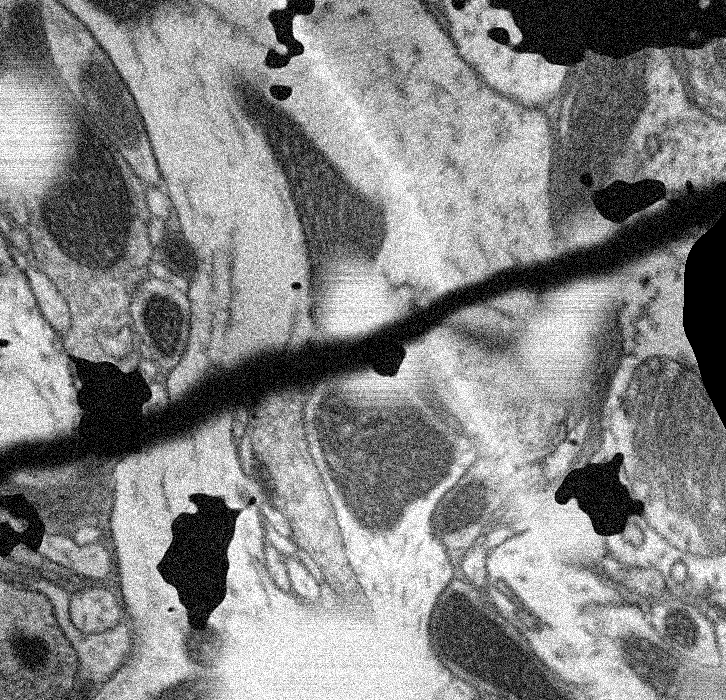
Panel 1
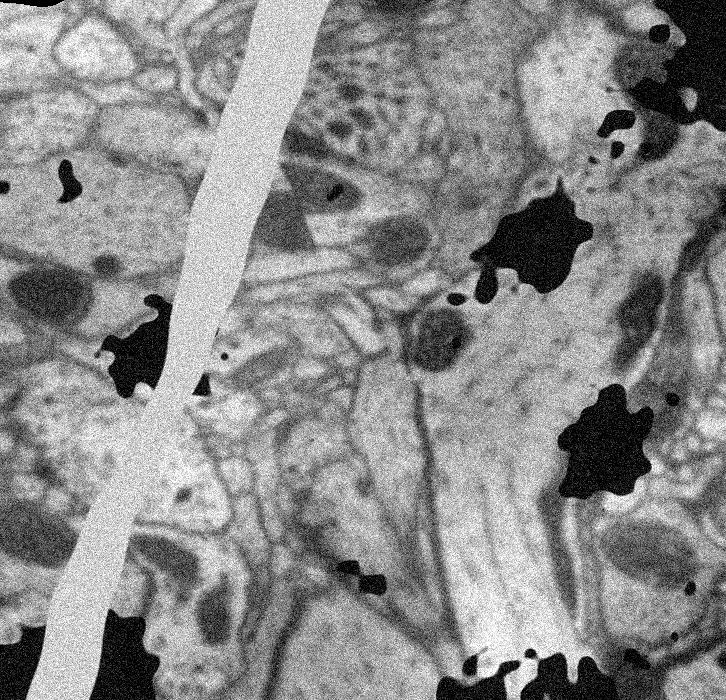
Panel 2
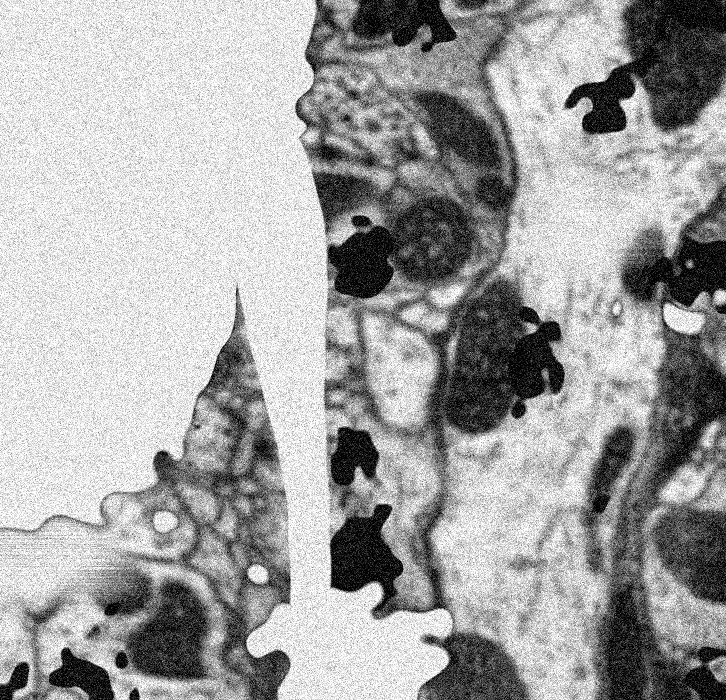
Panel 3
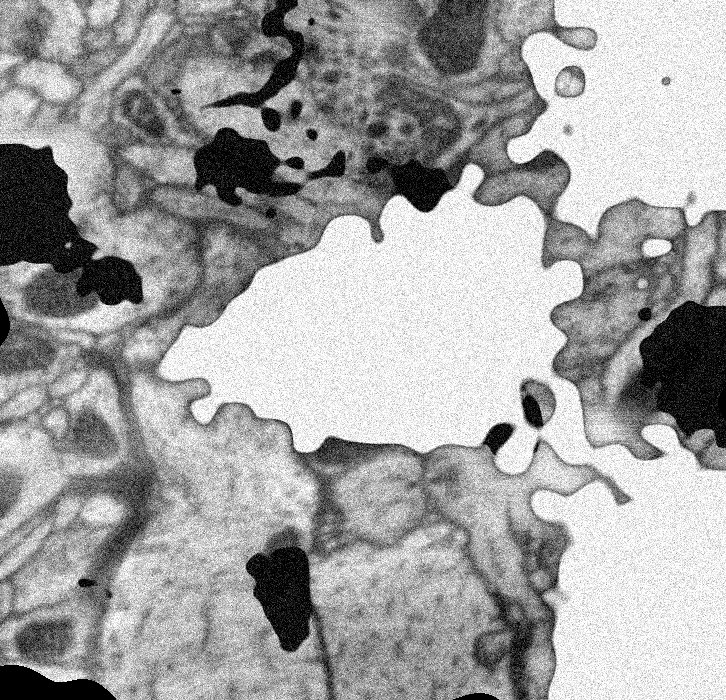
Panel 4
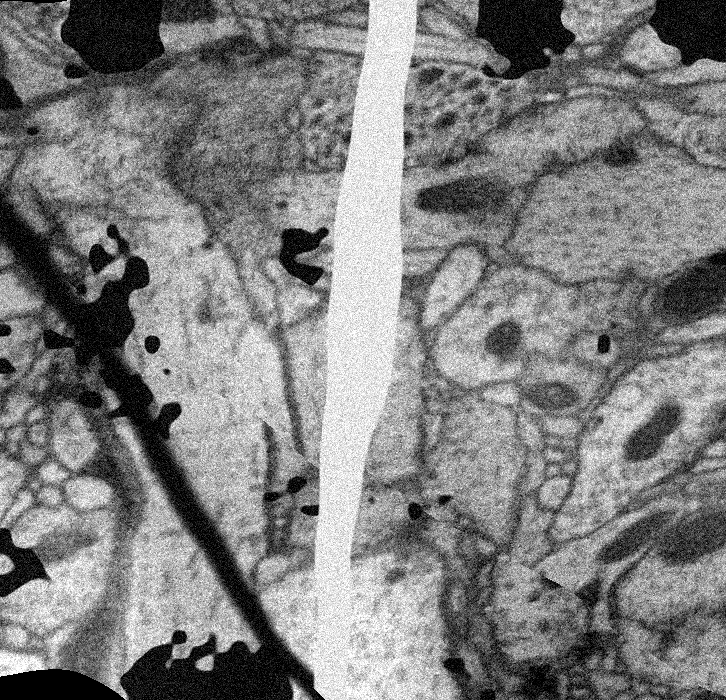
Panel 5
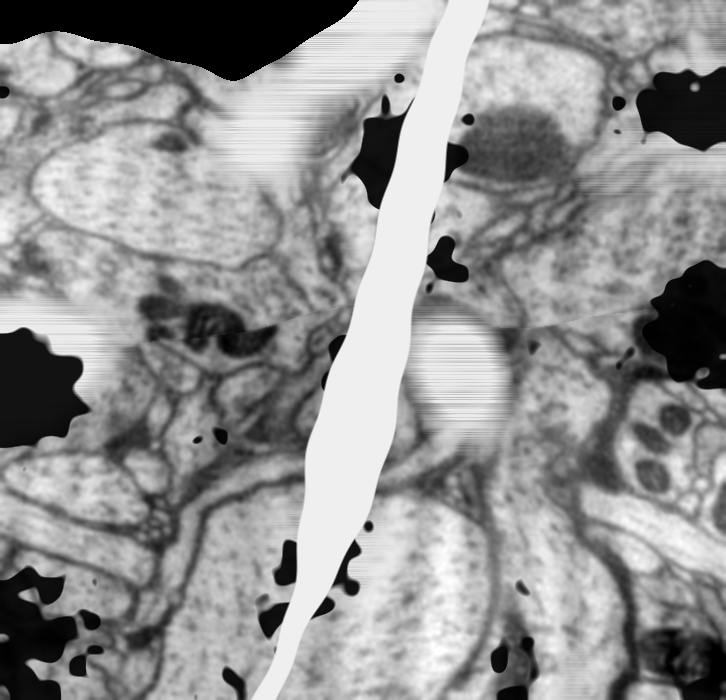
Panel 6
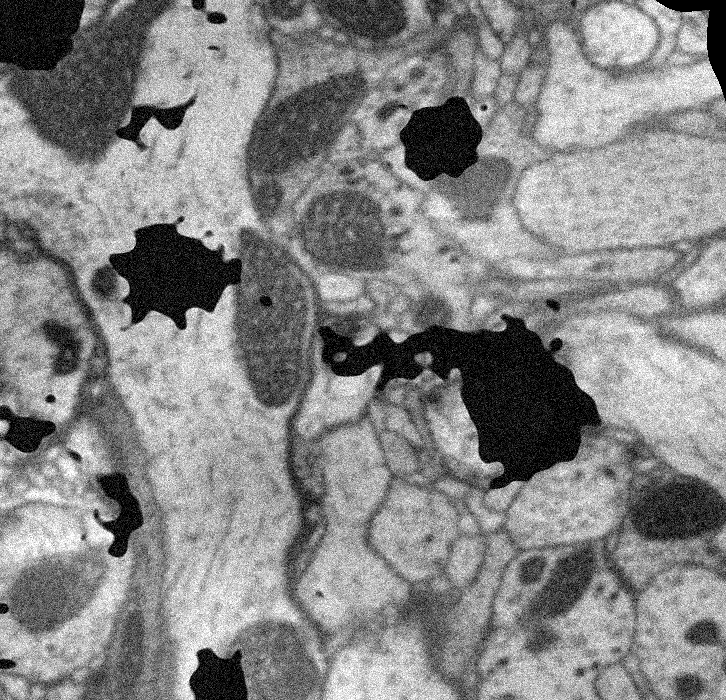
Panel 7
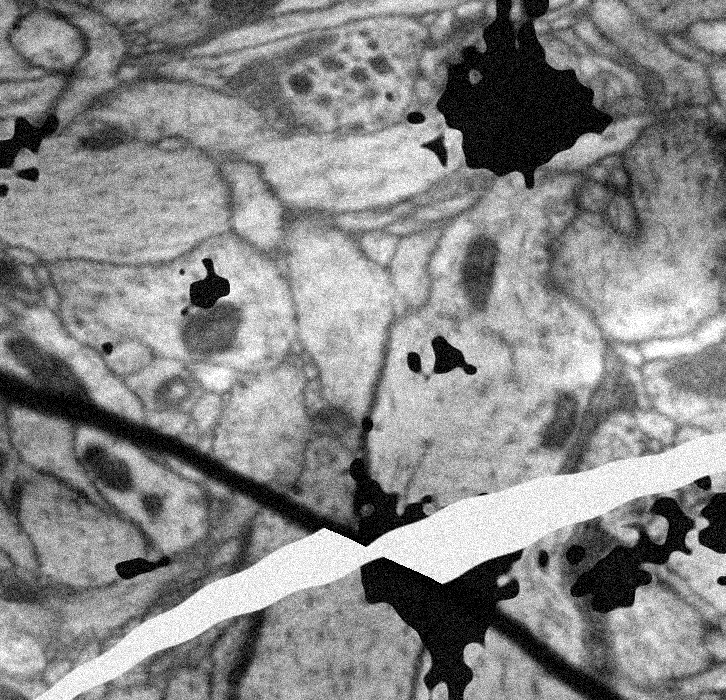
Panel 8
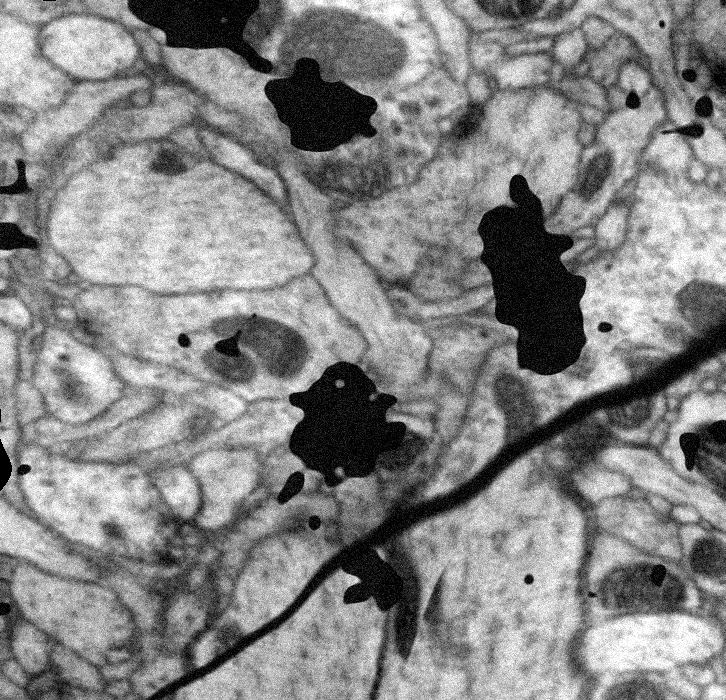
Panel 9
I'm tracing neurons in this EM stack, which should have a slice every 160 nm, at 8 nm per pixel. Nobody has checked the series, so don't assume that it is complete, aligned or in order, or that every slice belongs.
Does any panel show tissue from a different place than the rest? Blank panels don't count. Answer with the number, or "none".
1

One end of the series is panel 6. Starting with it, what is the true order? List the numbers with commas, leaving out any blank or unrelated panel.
6, 9, 4, 8, 5, 2, 3, 7

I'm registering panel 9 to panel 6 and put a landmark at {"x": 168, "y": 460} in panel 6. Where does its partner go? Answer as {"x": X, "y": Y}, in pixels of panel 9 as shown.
{"x": 202, "y": 480}

